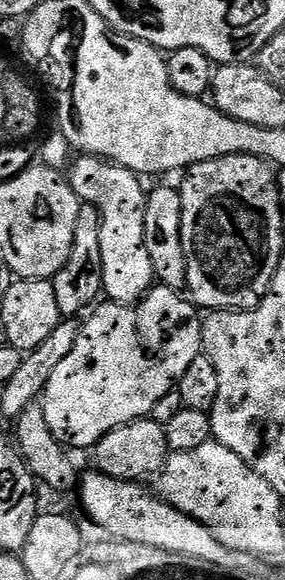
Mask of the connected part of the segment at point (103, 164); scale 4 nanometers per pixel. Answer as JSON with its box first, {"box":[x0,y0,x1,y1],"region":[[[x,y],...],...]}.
{"box":[69,156,156,306],"region":[[[79,156],[70,163],[69,181],[80,203],[96,206],[101,216],[103,294],[126,306],[140,302],[156,285],[153,264],[145,248],[147,194],[139,183],[140,175],[105,158]]]}

